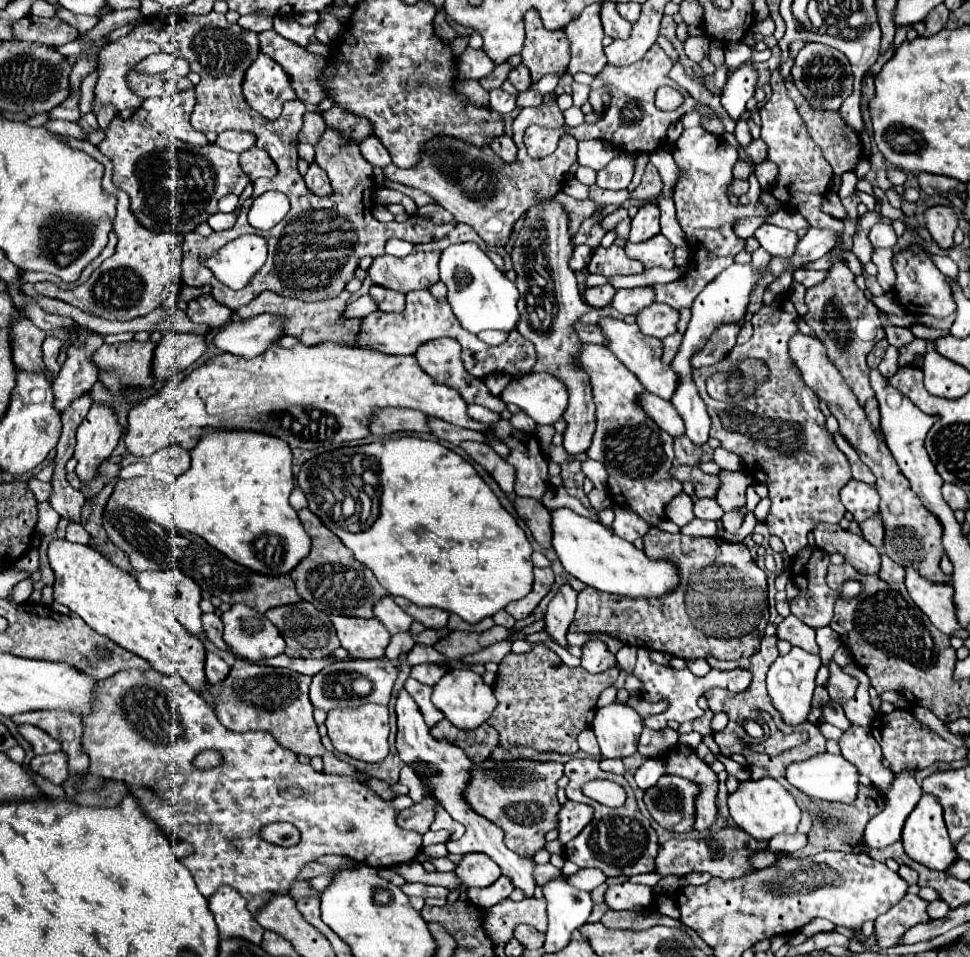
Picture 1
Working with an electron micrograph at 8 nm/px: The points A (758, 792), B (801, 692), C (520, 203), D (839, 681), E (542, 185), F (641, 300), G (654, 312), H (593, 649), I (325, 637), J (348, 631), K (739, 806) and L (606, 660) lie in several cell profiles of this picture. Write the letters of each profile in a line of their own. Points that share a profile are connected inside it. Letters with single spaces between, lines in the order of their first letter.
A K
B
C E
D
F
G
H L
I
J

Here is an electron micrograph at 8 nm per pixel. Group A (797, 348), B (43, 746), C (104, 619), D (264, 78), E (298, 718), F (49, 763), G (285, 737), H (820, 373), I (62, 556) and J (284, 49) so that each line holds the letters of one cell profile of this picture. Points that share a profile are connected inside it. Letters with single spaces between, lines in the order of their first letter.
A H
B
C I
D
E G
F
J

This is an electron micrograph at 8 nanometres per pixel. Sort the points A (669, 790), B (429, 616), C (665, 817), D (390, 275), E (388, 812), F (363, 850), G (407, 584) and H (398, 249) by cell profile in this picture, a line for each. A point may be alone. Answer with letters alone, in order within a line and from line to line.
A C
B
D
E F
G
H

